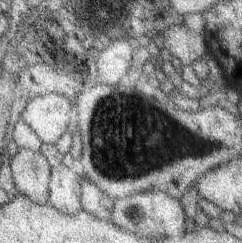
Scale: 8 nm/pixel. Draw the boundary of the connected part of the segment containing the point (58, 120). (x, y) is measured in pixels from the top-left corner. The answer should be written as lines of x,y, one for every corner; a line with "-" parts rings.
50,92
28,100
20,114
20,120
32,129
41,142
54,145
66,132
68,110
68,100
64,96

